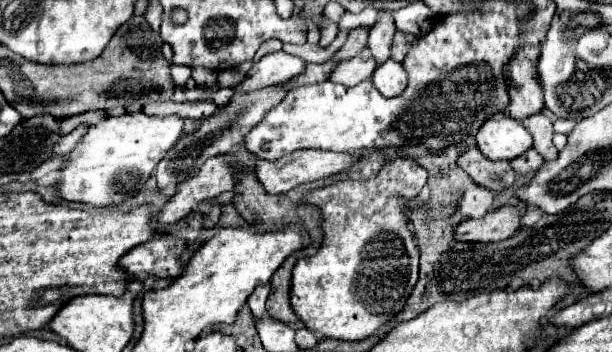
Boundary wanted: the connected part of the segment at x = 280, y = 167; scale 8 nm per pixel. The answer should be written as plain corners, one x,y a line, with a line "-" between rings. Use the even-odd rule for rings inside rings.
298,150
294,154
288,154
276,162
268,162
268,160
256,160
254,162
254,170
256,170
256,178
258,182
264,186
264,190
268,194
284,194
304,182
314,182
332,174
342,172
344,168
348,168
350,164
356,162
354,154
342,154
342,152
324,152
324,150

